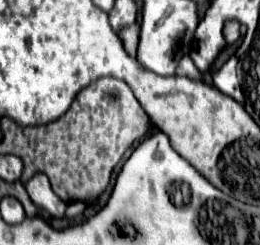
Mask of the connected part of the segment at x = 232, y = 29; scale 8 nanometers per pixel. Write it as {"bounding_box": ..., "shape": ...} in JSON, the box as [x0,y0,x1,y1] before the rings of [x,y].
{"bounding_box":[224,19,240,45],"shape":[[[234,19],[226,21],[226,23],[224,23],[224,39],[226,39],[226,43],[230,45],[230,43],[234,43],[238,37],[240,37],[240,23],[234,21]]]}

